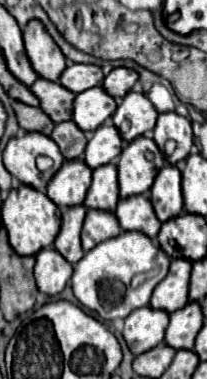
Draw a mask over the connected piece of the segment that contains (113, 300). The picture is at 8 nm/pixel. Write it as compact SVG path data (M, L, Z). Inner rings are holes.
M121 231L117 237L111 237L103 243L97 243L91 251L87 251L79 263L75 263L71 285L73 293L81 305L91 309L105 321L113 321L117 317L127 317L131 311L149 305L151 293L161 283L169 271L171 259L163 255L163 249L153 243L151 237L141 231ZM137 273L151 273L139 287L131 287L131 279Z

